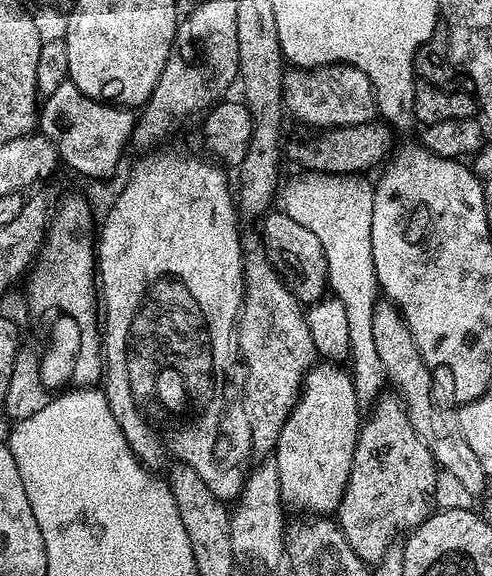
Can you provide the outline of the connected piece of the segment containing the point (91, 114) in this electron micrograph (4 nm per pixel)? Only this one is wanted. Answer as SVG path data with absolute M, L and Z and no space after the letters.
M68 78L62 79L62 84L57 84L54 86L53 89L49 92L49 97L44 97L43 103L40 105L39 108L39 132L40 135L47 137L48 140L53 143L55 146L55 150L57 151L60 163L62 165L65 164L67 167L70 168L73 172L78 172L81 176L90 176L93 180L101 180L104 178L104 176L109 176L112 174L113 171L116 170L117 167L121 164L121 155L125 152L125 144L126 148L127 145L130 143L132 134L133 134L133 125L135 123L135 116L133 113L133 116L128 107L125 106L118 106L116 104L106 104L103 100L96 100L95 98L91 98L87 94L83 94L83 90L79 90L79 86L75 86L73 83L71 83Z

